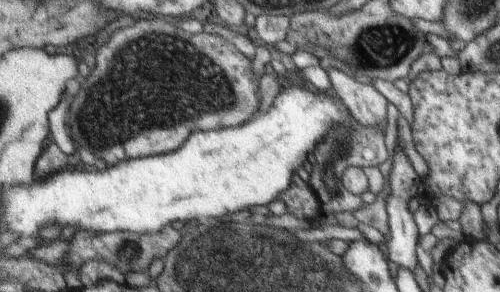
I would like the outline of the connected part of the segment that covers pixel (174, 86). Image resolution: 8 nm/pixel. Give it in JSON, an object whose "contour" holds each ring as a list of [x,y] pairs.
{"contour":[[[166,17],[140,21],[116,33],[102,49],[97,48],[100,53],[97,53],[96,69],[91,71],[86,83],[75,87],[68,118],[82,149],[90,149],[94,155],[98,153],[98,157],[110,165],[120,165],[126,159],[174,153],[186,145],[194,131],[224,129],[224,125],[238,127],[254,117],[260,109],[258,92],[262,80],[252,73],[254,59],[248,58],[224,37],[205,31],[190,33],[178,25],[180,23]]]}

